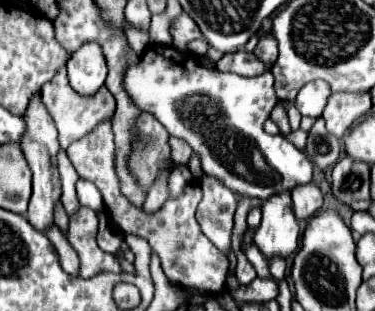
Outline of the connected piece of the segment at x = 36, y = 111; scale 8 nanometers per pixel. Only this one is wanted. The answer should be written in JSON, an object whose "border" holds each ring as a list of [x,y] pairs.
{"border":[[[35,93],[29,101],[27,111],[21,117],[25,121],[25,133],[21,135],[21,151],[27,159],[29,169],[33,171],[33,195],[29,201],[29,213],[27,221],[37,229],[45,231],[53,223],[53,209],[55,203],[61,199],[61,181],[59,181],[59,171],[57,171],[57,151],[59,151],[59,141],[57,141],[57,131],[51,115],[47,113],[45,105],[41,103],[41,95]]]}

